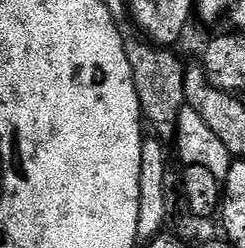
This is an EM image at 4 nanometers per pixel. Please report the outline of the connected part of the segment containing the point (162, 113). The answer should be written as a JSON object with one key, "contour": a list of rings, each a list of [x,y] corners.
{"contour":[[[128,36],[124,43],[126,45],[125,47],[125,53],[129,60],[130,68],[133,71],[133,81],[134,81],[134,88],[137,89],[137,97],[138,97],[138,103],[140,107],[140,112],[142,113],[142,116],[150,123],[150,121],[154,124],[153,127],[157,131],[156,136],[165,143],[172,142],[174,140],[174,137],[176,135],[176,125],[179,123],[179,115],[181,111],[183,110],[186,99],[184,97],[184,66],[180,65],[178,59],[173,55],[175,54],[172,50],[169,50],[168,48],[164,48],[162,46],[159,46],[158,44],[153,44],[149,42],[148,40],[145,40],[144,38],[138,37],[139,39],[135,37]]]}

